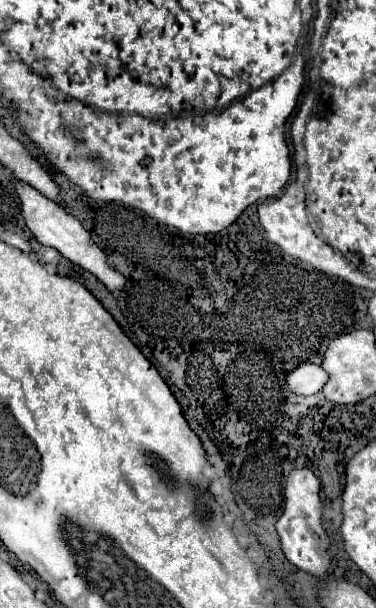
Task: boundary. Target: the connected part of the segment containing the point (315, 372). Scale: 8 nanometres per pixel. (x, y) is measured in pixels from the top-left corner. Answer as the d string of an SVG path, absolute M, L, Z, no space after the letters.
M300 364L296 370L288 372L286 386L298 396L312 396L326 384L326 372L318 364Z

